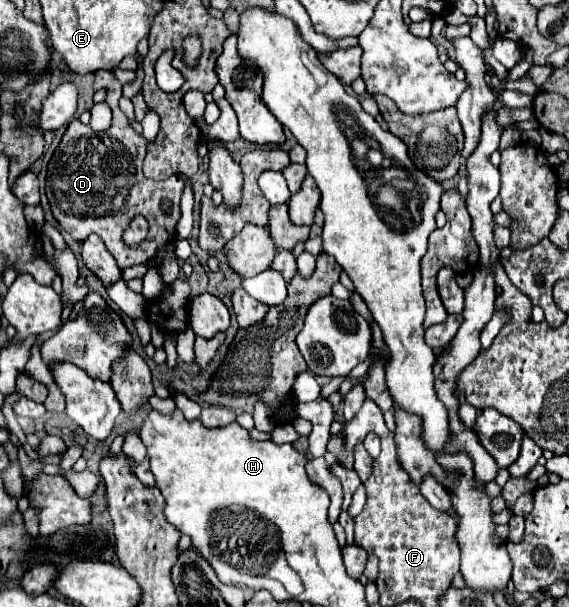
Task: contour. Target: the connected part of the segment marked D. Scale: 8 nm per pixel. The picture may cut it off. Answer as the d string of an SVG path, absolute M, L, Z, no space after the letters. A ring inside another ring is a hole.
M100 70L96 72L94 90L102 88L106 90L106 102L114 112L112 126L106 132L94 132L80 120L70 122L62 142L58 144L48 164L46 196L52 214L62 230L66 230L78 242L84 242L92 232L98 234L110 254L118 260L118 266L130 268L134 264L150 262L156 256L158 248L176 238L176 224L180 220L180 196L184 192L186 180L182 176L172 176L164 182L154 182L142 174L148 140L128 124L124 112L118 108L122 84L114 78L112 72ZM162 198L170 198L170 202L174 204L168 216L160 210ZM138 214L142 214L152 226L152 244L126 246L122 240L124 228L128 228L132 218Z

